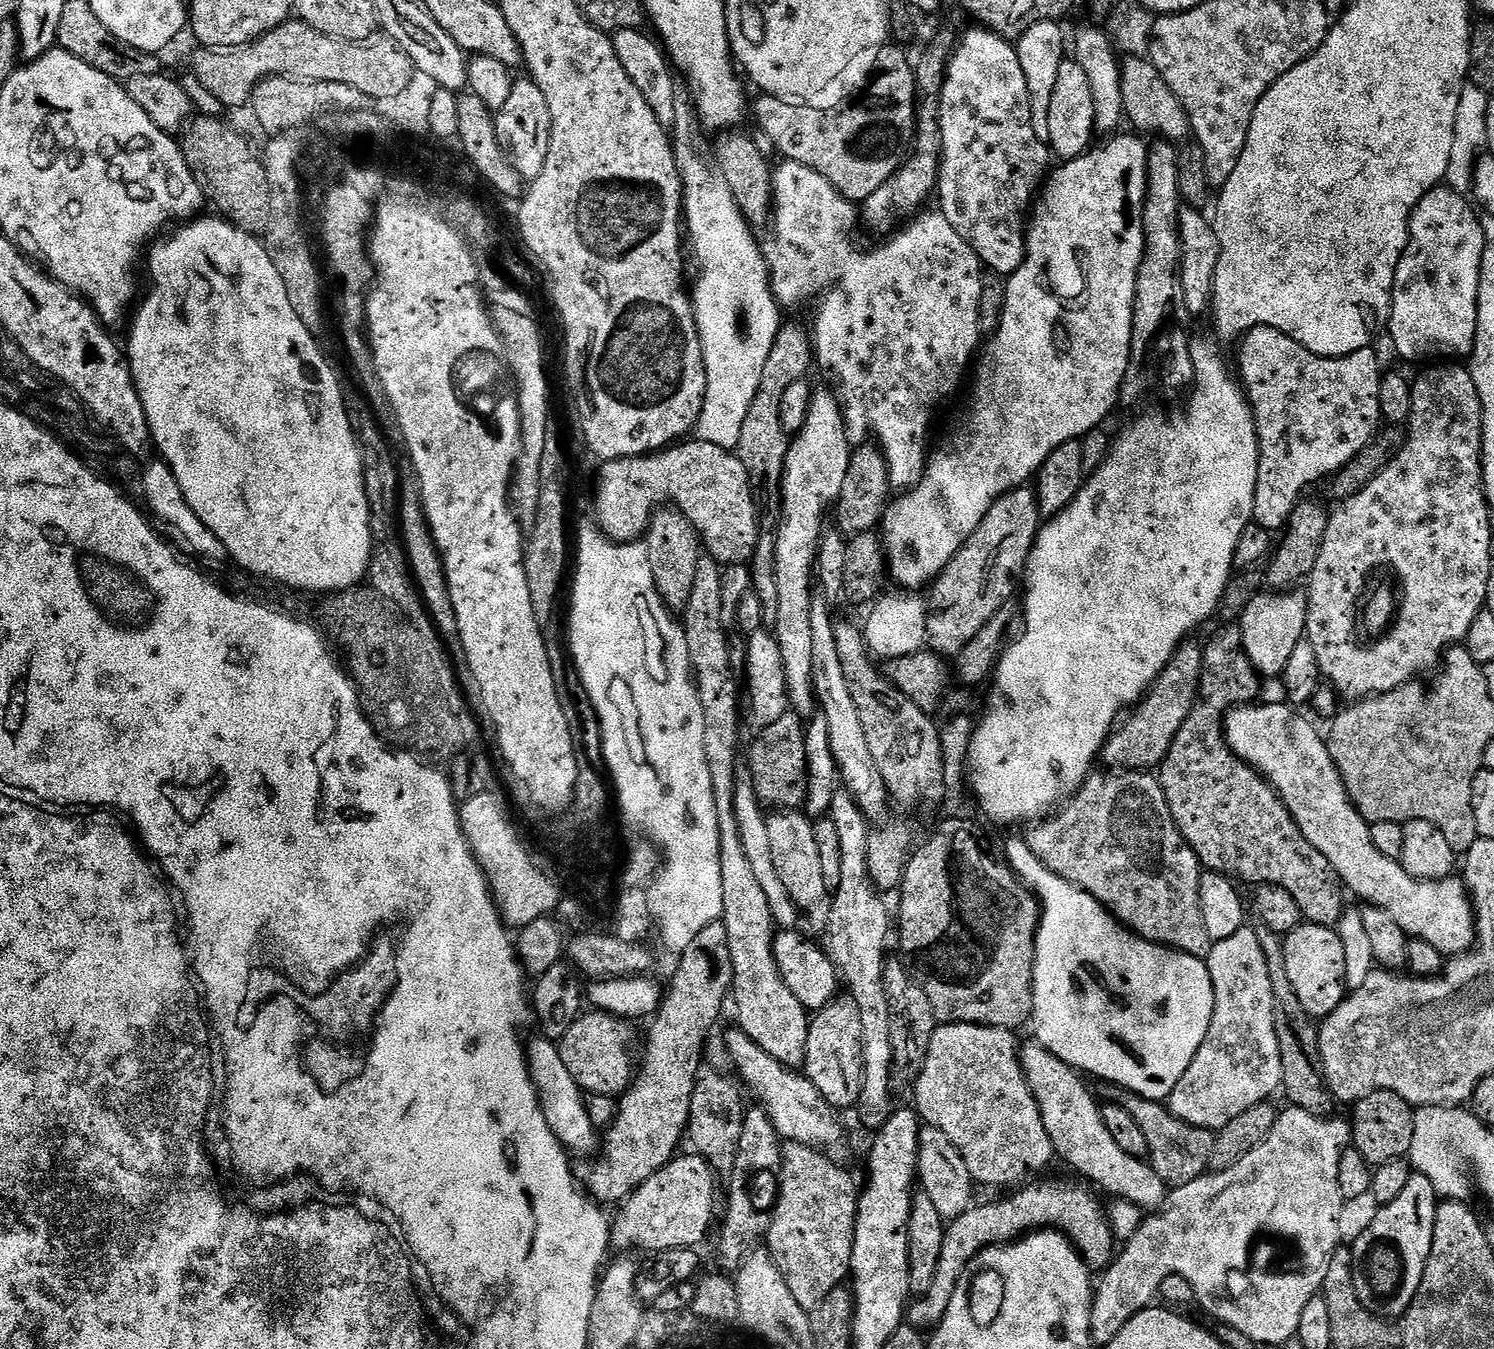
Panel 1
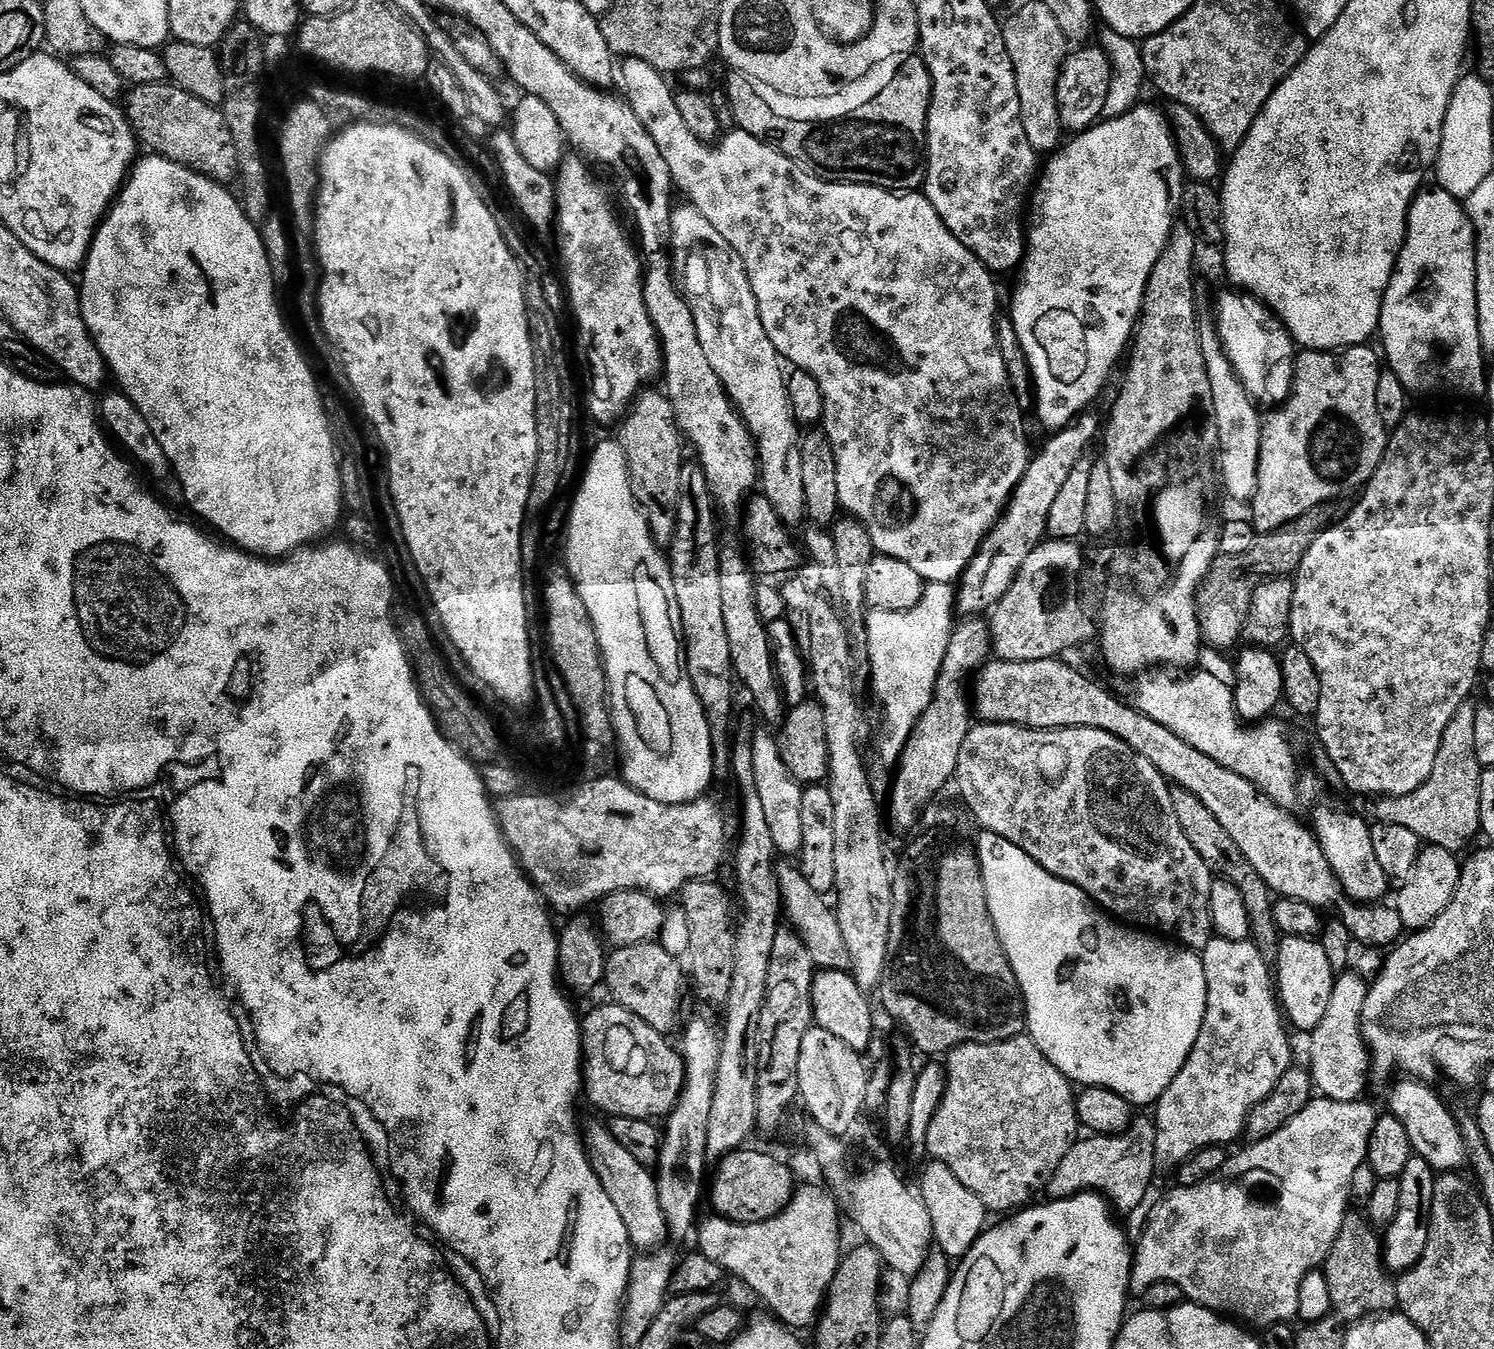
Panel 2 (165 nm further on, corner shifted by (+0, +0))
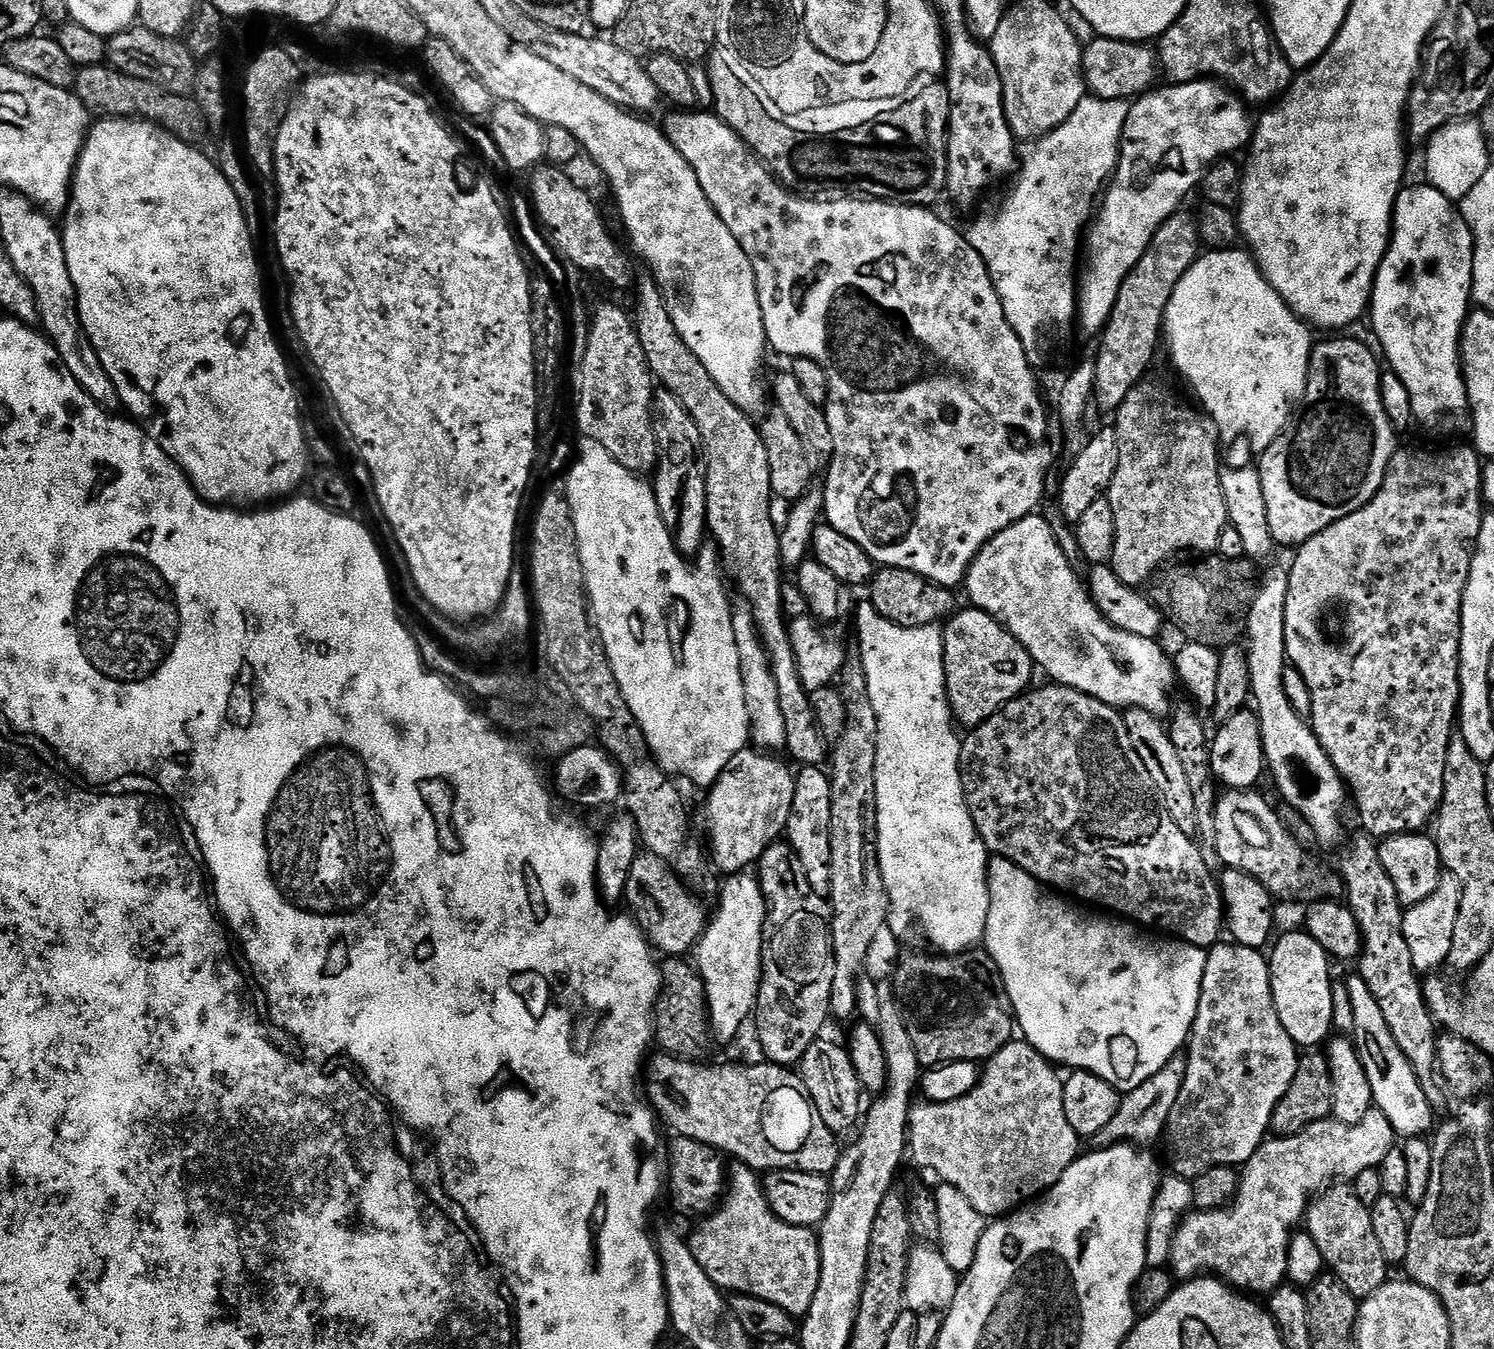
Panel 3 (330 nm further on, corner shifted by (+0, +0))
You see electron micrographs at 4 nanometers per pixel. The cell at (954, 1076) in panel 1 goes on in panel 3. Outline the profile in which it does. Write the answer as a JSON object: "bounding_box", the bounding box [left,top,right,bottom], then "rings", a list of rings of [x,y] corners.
{"bounding_box":[908,1042,1082,1218],"rings":[[[1027,1042],[1008,1044],[987,1061],[979,1085],[970,1096],[950,1102],[920,1102],[908,1116],[910,1156],[920,1168],[929,1168],[945,1184],[966,1194],[970,1206],[986,1218],[1004,1218],[1049,1192],[1081,1155],[1082,1138],[1066,1118],[1062,1106],[1064,1080],[1037,1048]]]}

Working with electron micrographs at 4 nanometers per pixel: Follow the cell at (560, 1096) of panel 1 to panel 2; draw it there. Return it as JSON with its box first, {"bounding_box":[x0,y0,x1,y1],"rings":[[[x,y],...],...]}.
{"bounding_box":[582,1123,669,1249],"rings":[[[603,1123],[592,1124],[588,1129],[585,1127],[582,1139],[590,1166],[594,1174],[598,1174],[598,1182],[602,1182],[602,1190],[606,1190],[610,1202],[614,1202],[622,1222],[626,1222],[633,1249],[659,1249],[663,1245],[660,1243],[669,1239],[668,1223],[666,1214],[662,1214],[662,1202],[658,1202],[656,1177],[650,1171],[649,1165],[635,1160],[634,1154],[623,1148],[618,1143],[618,1138],[614,1138],[614,1134],[610,1134],[610,1130]]]}

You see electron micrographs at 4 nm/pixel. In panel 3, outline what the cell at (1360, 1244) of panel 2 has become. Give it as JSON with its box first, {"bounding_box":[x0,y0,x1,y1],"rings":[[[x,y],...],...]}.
{"bounding_box":[1306,1182,1390,1298],"rings":[[[1336,1182],[1325,1187],[1309,1203],[1306,1213],[1306,1231],[1322,1250],[1322,1258],[1327,1271],[1350,1290],[1350,1294],[1363,1298],[1377,1292],[1390,1279],[1390,1265],[1382,1258],[1378,1247],[1378,1237],[1374,1235],[1372,1209],[1367,1208],[1344,1182]]]}

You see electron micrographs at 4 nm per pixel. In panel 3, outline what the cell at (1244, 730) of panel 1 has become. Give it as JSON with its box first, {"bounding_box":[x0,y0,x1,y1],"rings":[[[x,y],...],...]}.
{"bounding_box":[966,514,1178,718],"rings":[[[1033,514],[988,541],[968,566],[966,589],[972,599],[971,607],[981,608],[1014,634],[1030,654],[1033,665],[1039,671],[1041,668],[1051,683],[1078,690],[1117,710],[1141,708],[1157,718],[1167,717],[1174,708],[1173,702],[1168,701],[1168,691],[1178,684],[1173,657],[1167,656],[1156,640],[1138,638],[1138,634],[1126,634],[1126,630],[1115,628],[1101,614],[1076,572],[1055,541],[1050,526],[1040,514]]]}

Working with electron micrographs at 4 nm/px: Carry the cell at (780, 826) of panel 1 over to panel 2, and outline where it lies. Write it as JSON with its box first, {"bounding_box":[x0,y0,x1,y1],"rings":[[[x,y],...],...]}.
{"bounding_box":[752,731,804,857],"rings":[[[757,731],[752,738],[754,746],[754,779],[758,782],[758,794],[762,797],[762,806],[766,809],[766,822],[770,826],[770,834],[774,837],[777,853],[795,857],[802,846],[802,794],[804,788],[786,770],[786,762],[782,760],[780,746],[775,735]]]}

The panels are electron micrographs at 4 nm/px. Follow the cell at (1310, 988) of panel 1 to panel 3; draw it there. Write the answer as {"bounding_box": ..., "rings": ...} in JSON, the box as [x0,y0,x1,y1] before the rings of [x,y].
{"bounding_box":[1268,930,1334,1050],"rings":[[[1307,930],[1288,932],[1280,941],[1277,939],[1270,948],[1268,969],[1274,1006],[1286,1034],[1296,1043],[1297,1049],[1316,1050],[1333,1035],[1332,1015],[1334,998],[1332,981],[1334,973],[1328,969],[1330,957]]]}

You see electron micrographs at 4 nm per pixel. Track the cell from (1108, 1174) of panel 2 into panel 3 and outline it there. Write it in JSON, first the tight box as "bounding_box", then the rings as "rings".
{"bounding_box":[1094,1055,1187,1148],"rings":[[[1183,1055],[1173,1058],[1170,1062],[1166,1062],[1166,1066],[1162,1070],[1158,1070],[1158,1074],[1154,1074],[1154,1078],[1146,1078],[1146,1082],[1142,1082],[1142,1086],[1138,1086],[1134,1090],[1123,1093],[1120,1105],[1118,1106],[1118,1114],[1114,1114],[1114,1118],[1098,1133],[1094,1138],[1096,1148],[1109,1148],[1111,1144],[1135,1144],[1137,1146],[1152,1146],[1156,1139],[1165,1135],[1168,1119],[1170,1118],[1170,1110],[1174,1110],[1174,1102],[1178,1102],[1178,1093],[1182,1091],[1182,1082],[1186,1082],[1186,1066],[1187,1059]]]}

